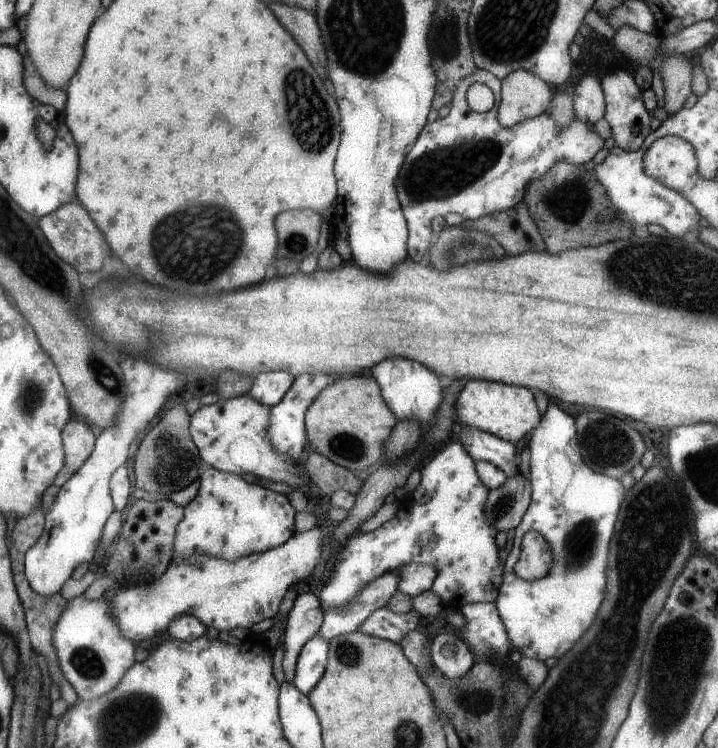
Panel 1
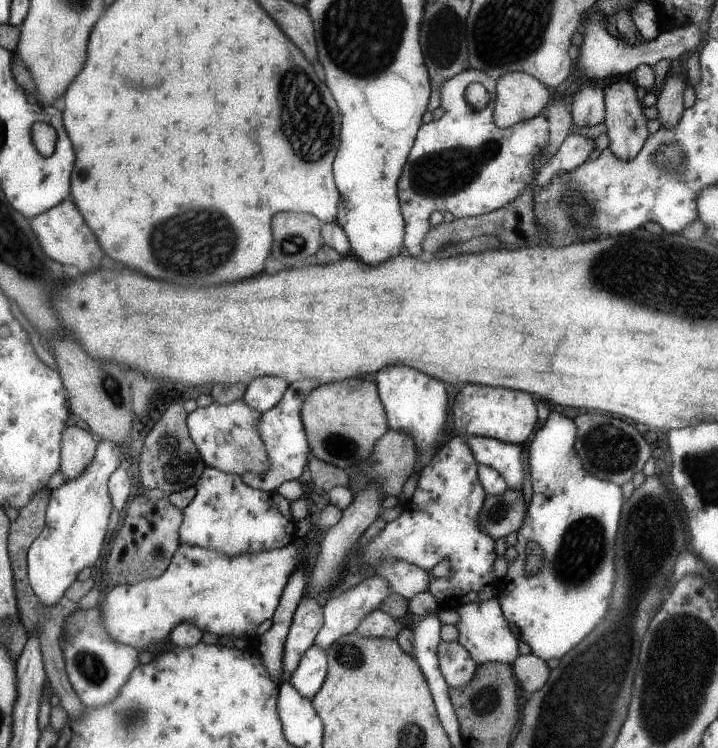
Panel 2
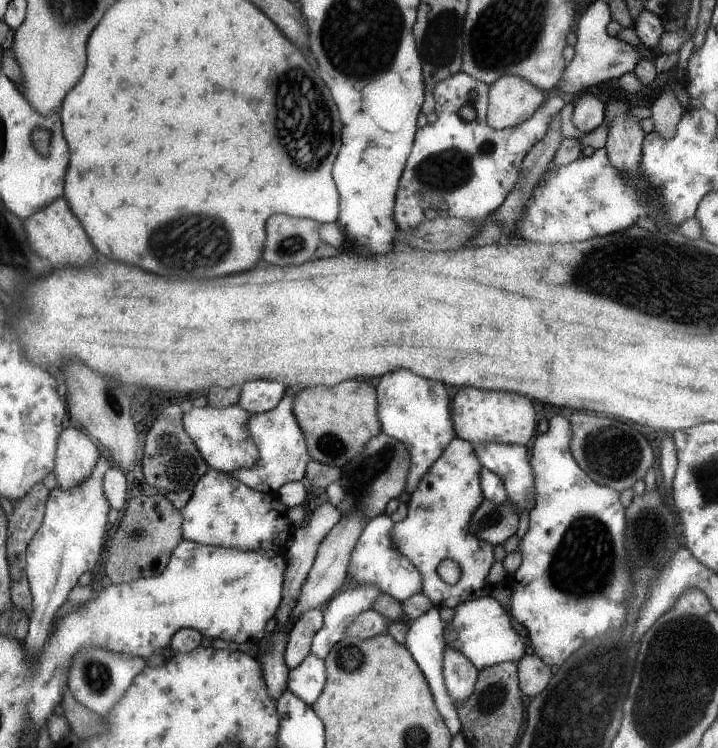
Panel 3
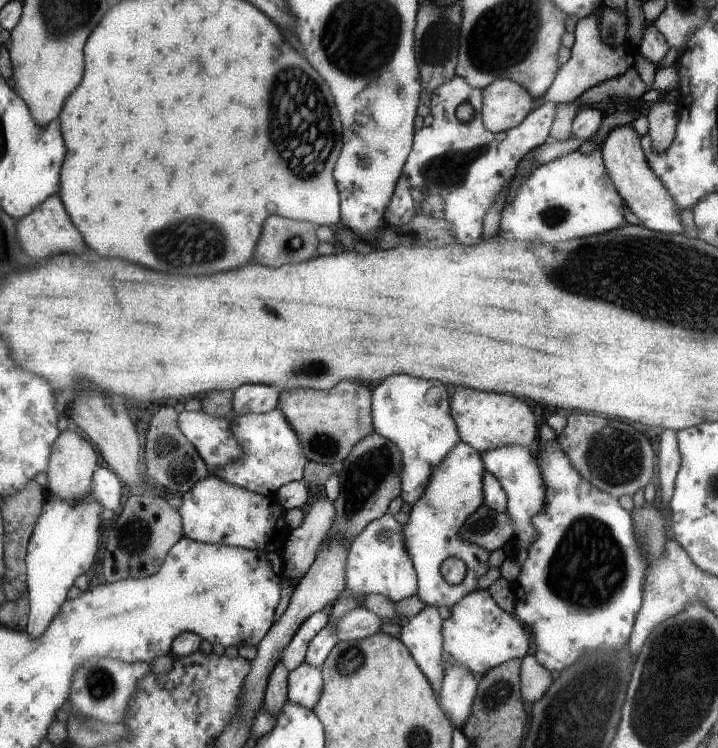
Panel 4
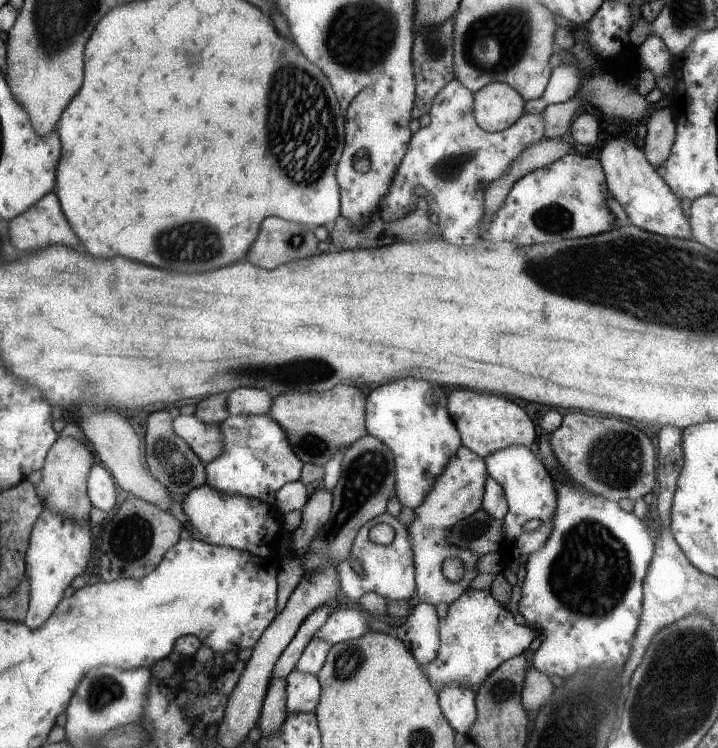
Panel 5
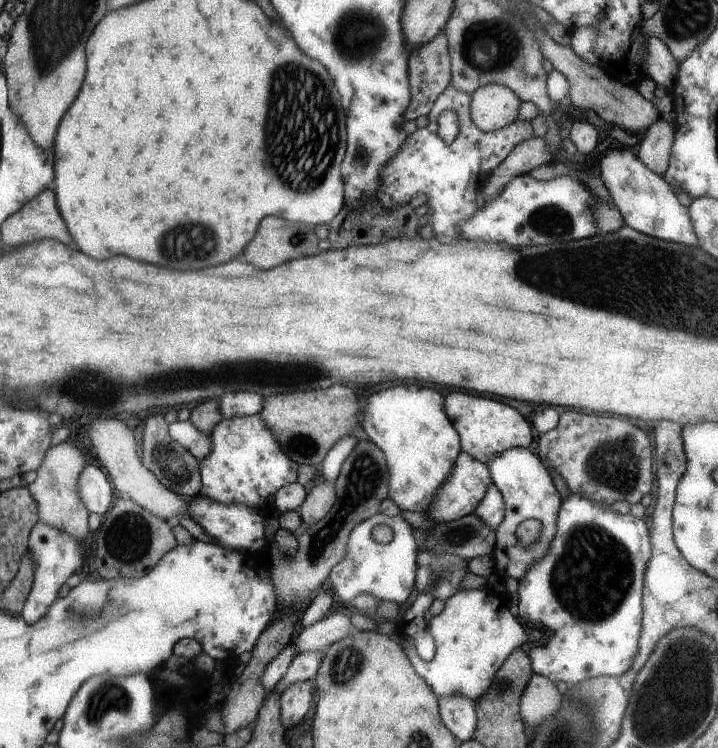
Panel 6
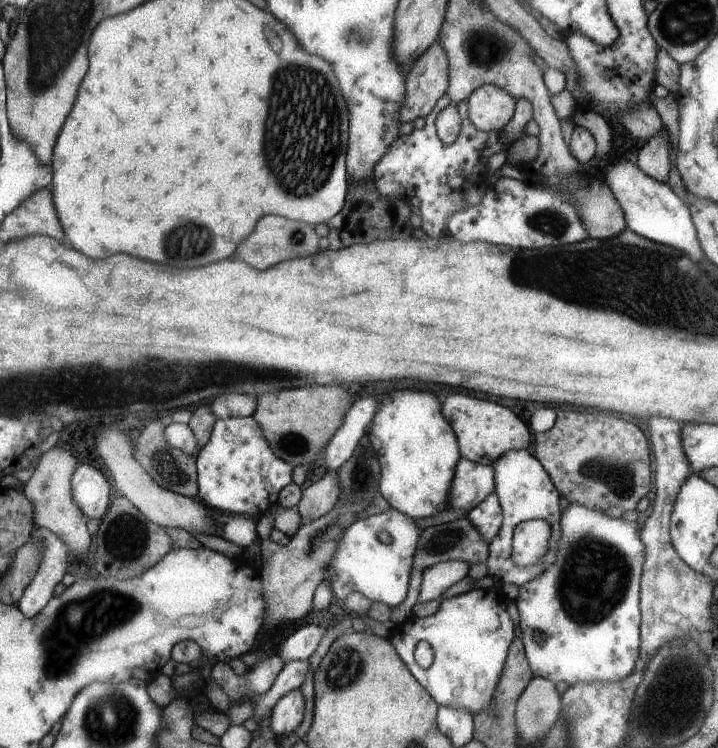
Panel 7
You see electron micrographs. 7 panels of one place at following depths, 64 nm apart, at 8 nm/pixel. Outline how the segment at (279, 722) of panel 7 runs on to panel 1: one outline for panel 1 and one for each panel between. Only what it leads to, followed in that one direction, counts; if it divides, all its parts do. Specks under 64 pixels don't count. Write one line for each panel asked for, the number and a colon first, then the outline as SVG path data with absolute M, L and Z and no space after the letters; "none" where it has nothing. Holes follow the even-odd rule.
1: M317 630L313 638L305 642L305 646L297 656L297 668L291 684L299 692L309 694L309 690L317 686L319 678L323 676L323 670L327 668L327 652L329 652L329 642Z
2: M309 646L303 652L297 668L291 672L291 676L287 676L287 682L297 690L299 696L311 700L319 690L319 686L323 684L325 676L327 676L327 652Z
3: M307 654L303 662L293 668L287 676L287 690L297 696L303 704L313 706L325 686L325 660Z
4: M303 662L299 668L291 670L287 674L287 700L291 704L299 704L305 710L313 710L317 704L321 692L323 692L323 680L321 680L321 668L315 668L307 662Z
5: M291 672L287 678L287 714L311 712L319 704L321 684L315 674Z
6: M313 678L295 682L289 688L285 688L285 692L281 694L281 718L279 718L283 730L291 730L305 718L309 704L315 700L315 694L317 684L313 682Z

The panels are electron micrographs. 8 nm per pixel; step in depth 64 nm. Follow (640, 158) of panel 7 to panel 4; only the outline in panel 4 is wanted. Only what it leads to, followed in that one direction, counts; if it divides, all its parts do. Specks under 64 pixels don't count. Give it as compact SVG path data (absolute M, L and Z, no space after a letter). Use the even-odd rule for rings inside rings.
M659 98L647 112L647 124L649 124L649 140L651 140L651 150L655 154L661 154L667 150L667 146L673 142L675 138L675 130L677 130L677 106L663 102L663 98Z

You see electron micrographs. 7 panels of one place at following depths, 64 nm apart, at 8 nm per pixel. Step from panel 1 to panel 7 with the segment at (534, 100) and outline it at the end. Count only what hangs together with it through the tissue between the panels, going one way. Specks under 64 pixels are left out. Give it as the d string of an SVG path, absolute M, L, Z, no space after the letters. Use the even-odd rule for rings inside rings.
M479 86L467 98L469 120L475 130L499 132L515 114L517 100L497 86Z

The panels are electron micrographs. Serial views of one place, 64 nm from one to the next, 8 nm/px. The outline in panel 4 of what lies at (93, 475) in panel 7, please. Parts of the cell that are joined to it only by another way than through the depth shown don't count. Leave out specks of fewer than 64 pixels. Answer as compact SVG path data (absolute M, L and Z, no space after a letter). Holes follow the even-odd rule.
M101 468L95 470L93 476L93 486L91 486L91 496L105 508L105 510L117 510L117 506L121 504L121 490L125 488L125 484L119 482L119 478L113 474L113 470L109 468Z

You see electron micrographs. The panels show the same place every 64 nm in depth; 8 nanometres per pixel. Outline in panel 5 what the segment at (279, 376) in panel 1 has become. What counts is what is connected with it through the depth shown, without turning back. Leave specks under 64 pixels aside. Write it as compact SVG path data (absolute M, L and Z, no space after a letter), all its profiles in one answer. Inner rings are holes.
M237 388L227 394L227 412L231 416L265 416L273 406L273 396L259 388Z

